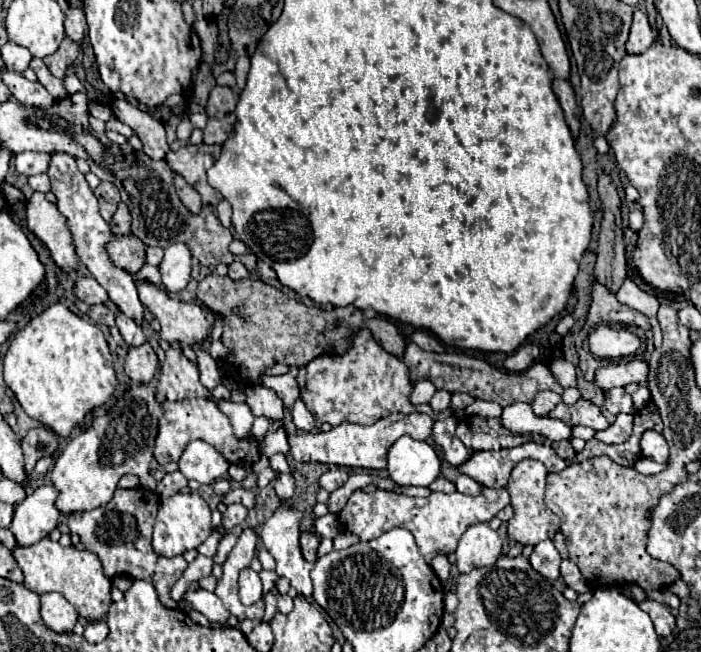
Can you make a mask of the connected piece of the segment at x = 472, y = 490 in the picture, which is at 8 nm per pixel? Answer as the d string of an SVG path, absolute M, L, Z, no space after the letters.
M463 474L457 478L455 488L457 488L457 492L461 492L461 494L469 494L469 496L479 494L479 490L481 490L481 486L479 486L479 484L477 484L473 478L463 476Z

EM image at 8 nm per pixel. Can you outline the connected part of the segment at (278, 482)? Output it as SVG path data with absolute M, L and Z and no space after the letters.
M279 474L279 476L275 478L275 482L273 482L273 488L275 488L275 492L277 492L277 496L279 496L281 500L287 500L287 498L291 498L293 492L295 492L295 480L293 480L291 474Z

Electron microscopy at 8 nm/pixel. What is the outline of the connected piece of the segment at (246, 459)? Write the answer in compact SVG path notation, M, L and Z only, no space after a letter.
M193 398L193 400L181 400L181 402L167 402L165 400L165 402L161 402L161 410L163 410L163 420L159 424L159 434L157 434L155 450L153 450L159 466L165 466L169 462L177 462L179 456L183 454L183 448L191 440L203 440L203 442L211 444L219 454L223 454L223 458L229 464L251 468L261 458L259 442L253 436L237 438L233 434L229 418L217 408L217 402L211 398L209 400Z

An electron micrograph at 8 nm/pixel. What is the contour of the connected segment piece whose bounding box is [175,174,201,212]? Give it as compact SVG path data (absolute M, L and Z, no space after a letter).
M175 174L175 188L177 188L177 194L179 194L181 202L191 212L199 212L201 210L201 196L199 196L199 192L195 192L195 188L191 188L191 184L187 184L187 180L183 180L183 176L179 176L179 174Z

